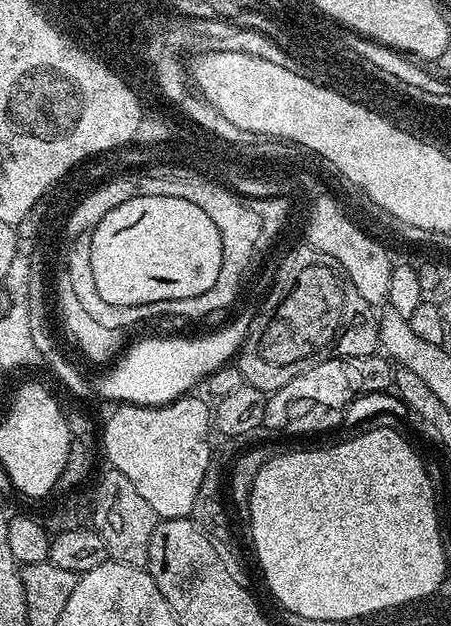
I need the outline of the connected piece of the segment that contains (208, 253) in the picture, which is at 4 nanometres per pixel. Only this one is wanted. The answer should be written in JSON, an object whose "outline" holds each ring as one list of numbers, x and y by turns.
{"outline":[[132,197,115,207,115,211,107,211,107,215,101,220,93,230,91,238,93,242,88,242,87,248,90,251,91,271,95,271,95,287,99,287,99,295,107,299,107,303,112,305,142,305,143,303,159,303,160,301,170,301,171,299,187,299,191,296,203,295,213,284,215,279,219,279,219,267,221,265,221,243,220,233,211,221,210,216,198,207,195,203,188,202,181,198,161,198,161,197]]}

